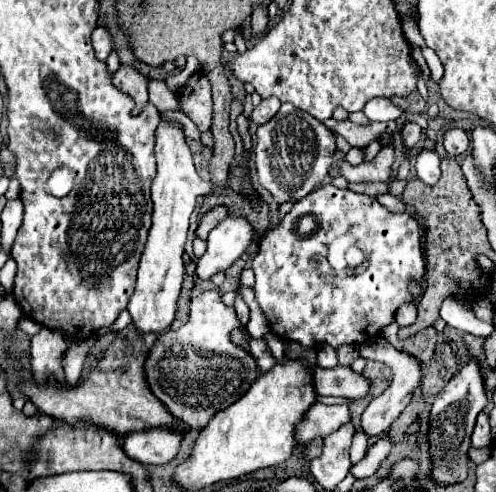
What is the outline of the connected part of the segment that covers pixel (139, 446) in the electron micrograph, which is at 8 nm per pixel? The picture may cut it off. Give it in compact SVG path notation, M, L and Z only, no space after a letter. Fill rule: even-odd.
M150 428L126 434L122 438L122 450L140 464L166 464L176 456L180 442L182 434L176 430Z

